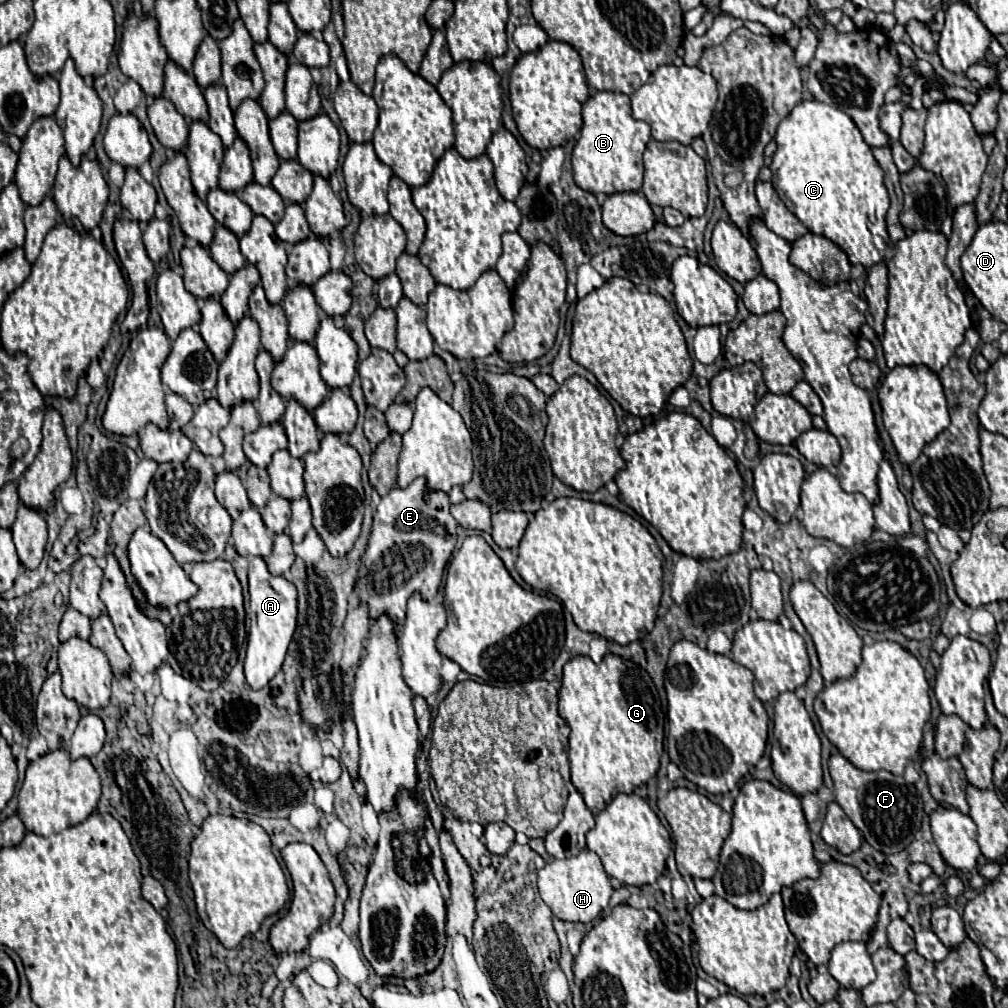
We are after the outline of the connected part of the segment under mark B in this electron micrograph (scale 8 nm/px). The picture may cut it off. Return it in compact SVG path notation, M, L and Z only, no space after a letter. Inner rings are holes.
M598 91L582 107L582 137L572 153L574 181L588 193L634 193L642 189L642 153L650 139L650 127L632 117L630 97L622 93Z

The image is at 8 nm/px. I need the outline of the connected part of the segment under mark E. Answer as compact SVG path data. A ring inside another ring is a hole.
M416 479L410 487L394 487L382 497L356 577L356 597L360 605L368 609L368 619L376 621L382 615L388 615L394 621L396 633L404 625L408 597L414 593L420 593L424 601L436 597L444 569L456 547L458 523L450 515L448 495L434 491L434 495L424 501L424 485L424 479Z

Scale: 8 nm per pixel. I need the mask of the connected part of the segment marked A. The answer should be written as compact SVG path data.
M248 557L248 583L250 583L250 631L248 649L244 659L244 675L252 689L262 689L280 671L288 645L297 624L298 602L294 583L286 577L276 577L268 571L262 557Z

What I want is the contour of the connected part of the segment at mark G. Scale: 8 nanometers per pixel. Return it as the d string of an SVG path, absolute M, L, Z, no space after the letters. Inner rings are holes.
M606 655L600 665L578 657L564 665L560 717L570 727L572 783L592 813L602 811L618 793L630 795L658 773L664 752L664 713L650 675L636 663Z

